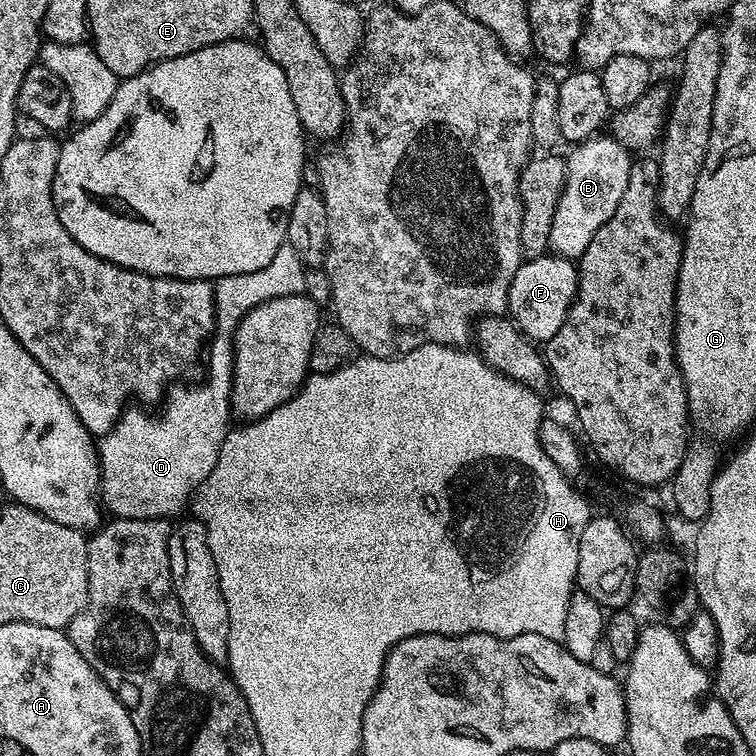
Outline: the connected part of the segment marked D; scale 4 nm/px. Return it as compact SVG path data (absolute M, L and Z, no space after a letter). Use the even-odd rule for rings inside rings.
M286 242L278 250L278 254L274 254L274 258L270 258L267 266L262 266L262 270L254 270L250 274L230 274L223 276L214 281L216 289L216 331L210 337L210 343L206 348L206 364L208 360L208 377L201 384L192 384L189 388L180 388L184 386L173 386L168 389L166 399L163 401L162 407L159 409L160 416L155 416L155 411L145 410L140 406L125 407L124 413L120 415L116 425L104 436L98 440L98 455L100 457L100 486L99 495L102 497L102 504L105 509L112 511L113 517L121 520L162 520L172 518L175 512L180 512L183 508L189 507L190 501L195 496L196 491L202 486L202 482L206 482L206 478L210 478L210 472L214 470L214 462L218 462L218 450L222 450L222 442L226 438L226 434L230 430L228 419L233 419L232 411L232 367L234 366L234 354L232 353L232 338L236 335L236 328L242 322L242 318L246 314L250 314L250 310L254 310L254 306L258 306L262 302L266 302L270 298L286 298L287 296L298 296L304 292L306 286L306 265L298 258L298 254Z

